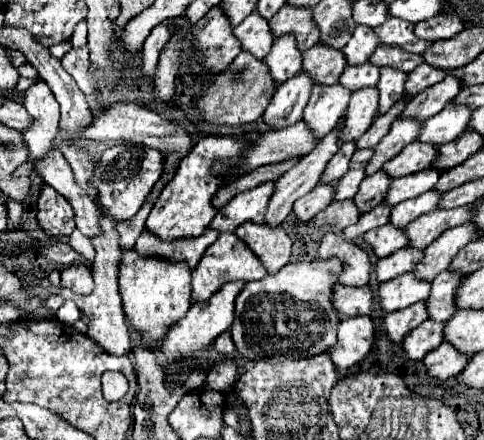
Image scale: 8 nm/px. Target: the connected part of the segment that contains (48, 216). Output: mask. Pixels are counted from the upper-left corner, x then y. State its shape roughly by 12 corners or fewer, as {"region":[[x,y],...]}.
{"region":[[50,185],[38,199],[38,223],[48,239],[76,229],[66,197]]}

